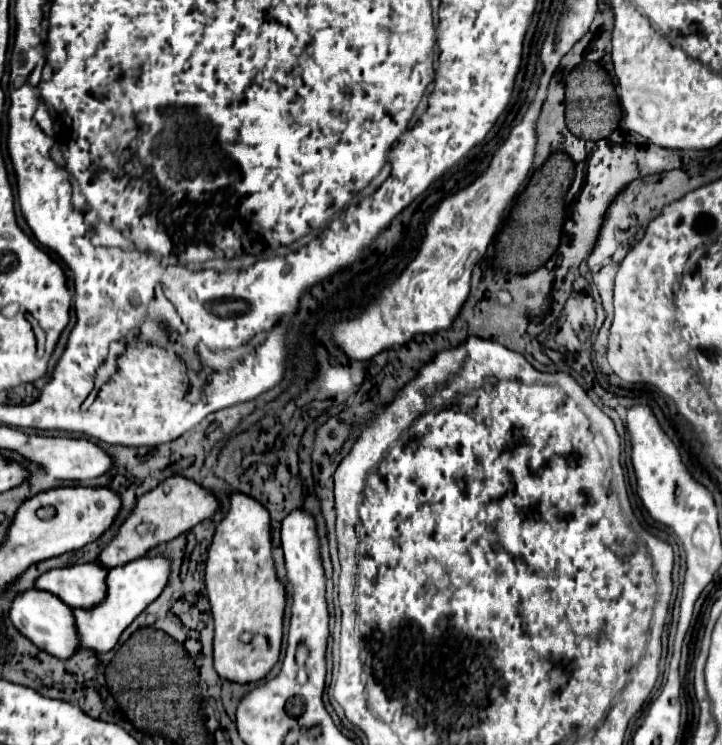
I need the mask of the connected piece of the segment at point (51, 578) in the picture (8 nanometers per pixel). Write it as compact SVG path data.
M98 562L54 568L38 576L38 590L56 594L70 608L90 608L106 598L108 570Z

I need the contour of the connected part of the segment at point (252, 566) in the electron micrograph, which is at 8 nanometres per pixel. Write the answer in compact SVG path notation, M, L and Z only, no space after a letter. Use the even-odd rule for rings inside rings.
M230 492L230 508L220 520L214 532L212 546L208 550L210 558L206 562L206 596L210 602L210 612L214 618L214 670L220 678L230 682L258 682L268 674L280 656L282 642L282 616L286 606L284 586L276 578L276 568L272 562L272 544L270 544L270 514L268 510L242 492ZM246 630L254 630L256 636L250 644L242 644L238 636Z

